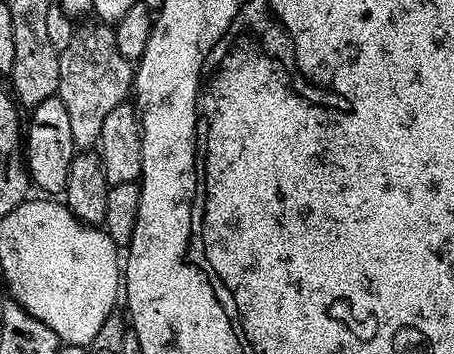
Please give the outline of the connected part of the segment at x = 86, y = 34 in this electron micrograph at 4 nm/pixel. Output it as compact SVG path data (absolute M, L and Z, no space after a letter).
M110 24L79 25L69 47L59 55L61 79L58 97L69 111L76 150L91 151L99 144L101 126L113 107L124 104L133 89L133 65L117 51L115 31Z

